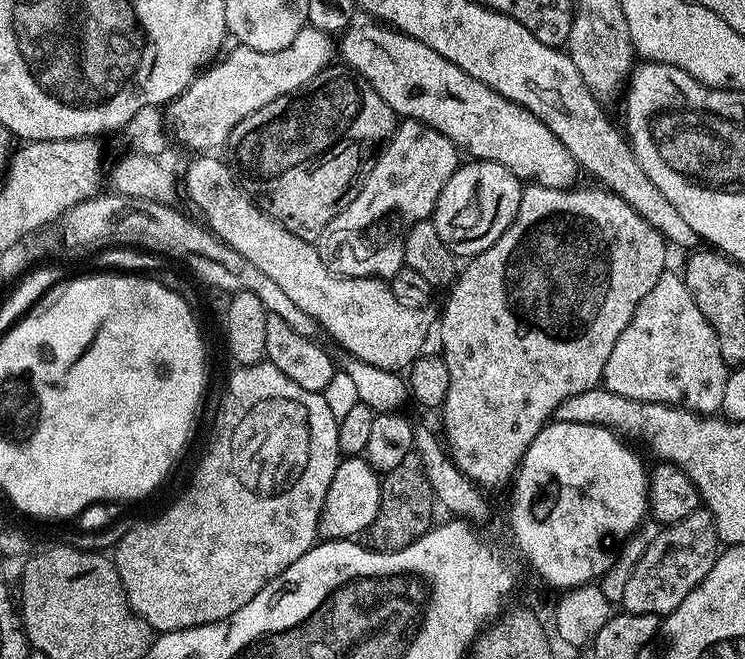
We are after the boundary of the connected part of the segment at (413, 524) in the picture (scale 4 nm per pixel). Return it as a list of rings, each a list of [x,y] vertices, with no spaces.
[[[409,454],[394,470],[383,473],[380,482],[378,512],[366,533],[367,547],[374,552],[397,552],[422,538],[433,527],[434,497],[430,482],[415,455]]]

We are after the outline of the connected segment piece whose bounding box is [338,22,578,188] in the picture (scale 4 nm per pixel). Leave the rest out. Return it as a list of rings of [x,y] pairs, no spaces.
[[[379,23],[360,24],[349,27],[343,33],[342,39],[339,41],[338,52],[342,57],[343,63],[347,67],[352,68],[360,76],[366,78],[366,82],[370,82],[370,86],[374,86],[374,90],[378,90],[378,94],[392,107],[397,117],[417,120],[426,126],[430,126],[434,130],[438,130],[447,140],[455,144],[461,153],[469,152],[469,157],[477,160],[492,160],[495,164],[506,166],[514,175],[522,182],[531,182],[532,184],[541,184],[543,188],[571,188],[577,183],[576,172],[578,173],[578,165],[575,158],[570,154],[570,150],[566,150],[566,146],[562,146],[562,142],[558,142],[558,138],[549,130],[546,125],[538,119],[534,114],[530,114],[530,110],[526,110],[520,104],[515,104],[512,100],[502,98],[502,94],[498,94],[494,90],[490,90],[490,86],[486,86],[482,82],[478,82],[474,78],[470,78],[470,74],[466,74],[466,70],[458,70],[458,66],[454,66],[454,62],[446,62],[446,58],[442,58],[442,54],[438,54],[438,50],[430,50],[430,46],[426,46],[422,42],[418,42],[413,36],[407,36],[405,32],[397,32],[391,26],[381,26]]]

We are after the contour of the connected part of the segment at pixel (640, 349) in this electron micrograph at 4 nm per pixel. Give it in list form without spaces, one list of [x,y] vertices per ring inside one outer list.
[[[668,270],[658,278],[658,282],[654,282],[654,290],[638,302],[626,330],[618,334],[614,350],[610,350],[610,356],[606,358],[602,387],[626,398],[683,406],[697,414],[716,414],[722,406],[722,393],[729,371],[729,365],[725,364],[718,350],[718,338],[702,310],[698,310],[692,289],[684,285],[677,273],[675,276],[672,270]]]

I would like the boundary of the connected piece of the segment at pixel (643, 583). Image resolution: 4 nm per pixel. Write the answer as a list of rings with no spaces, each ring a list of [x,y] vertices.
[[[701,506],[682,518],[677,524],[659,529],[660,533],[649,539],[645,552],[633,566],[633,573],[626,581],[622,601],[623,611],[634,614],[654,614],[661,618],[668,615],[694,591],[710,574],[718,555],[716,527],[707,508]]]

